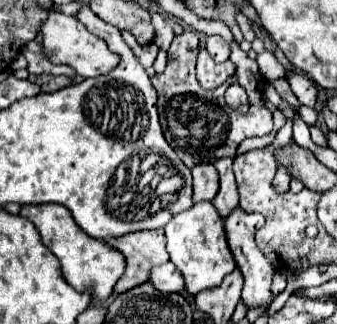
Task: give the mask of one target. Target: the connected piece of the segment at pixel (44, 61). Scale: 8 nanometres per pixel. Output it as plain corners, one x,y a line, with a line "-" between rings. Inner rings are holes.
31,41
31,43
27,43
23,49
21,49
21,53
27,57
27,61
29,61
29,73
33,73
33,75
41,75
41,73
49,73
49,75
67,75
67,77
71,77
75,83
79,83
79,81
83,81
81,77
77,77
77,73
71,69
71,67
67,67
67,65
53,65
47,57
45,57
45,53
43,53
43,49
41,49
41,45
37,43
37,41

